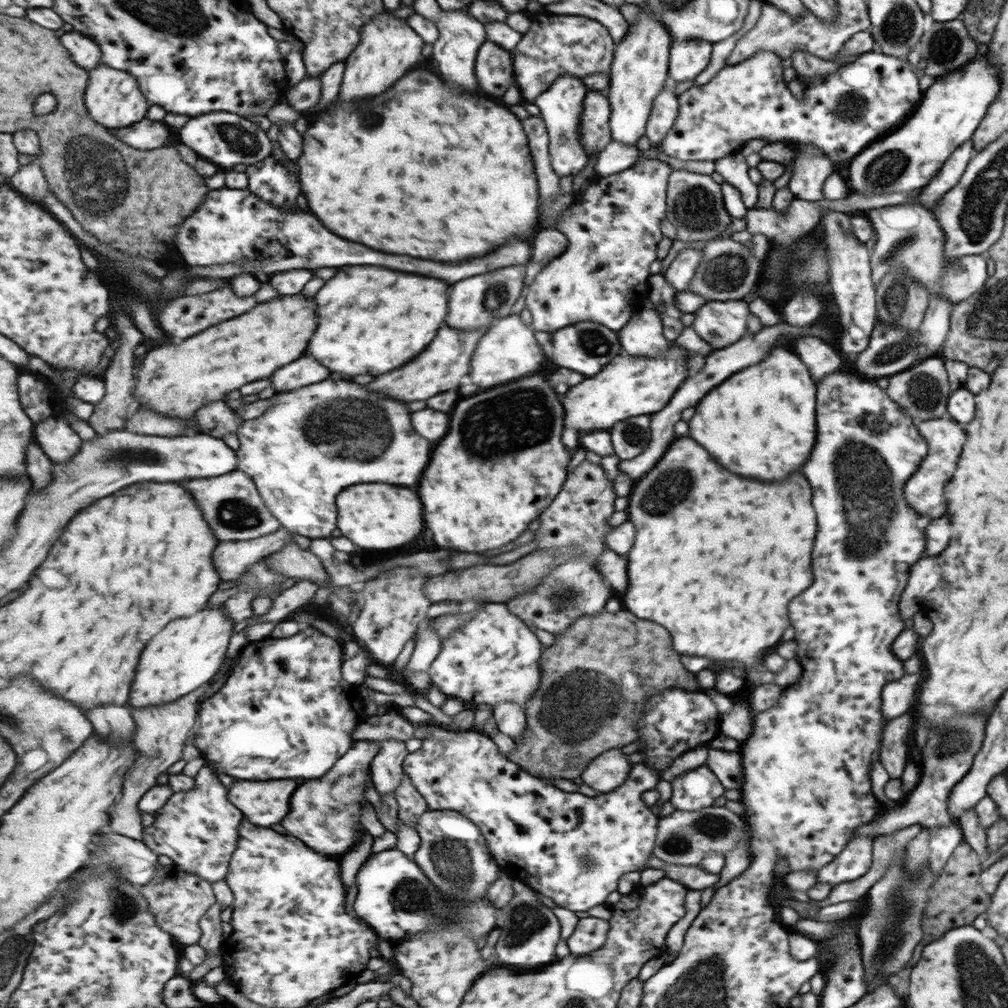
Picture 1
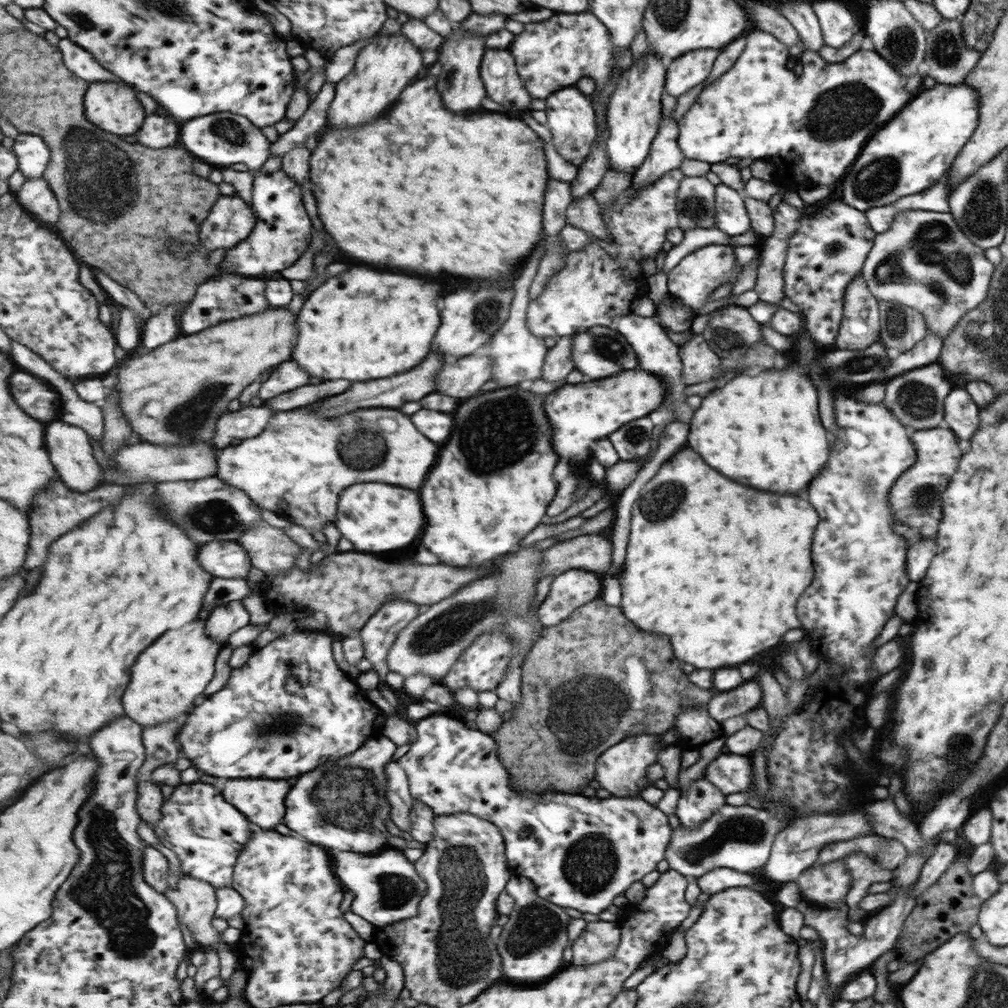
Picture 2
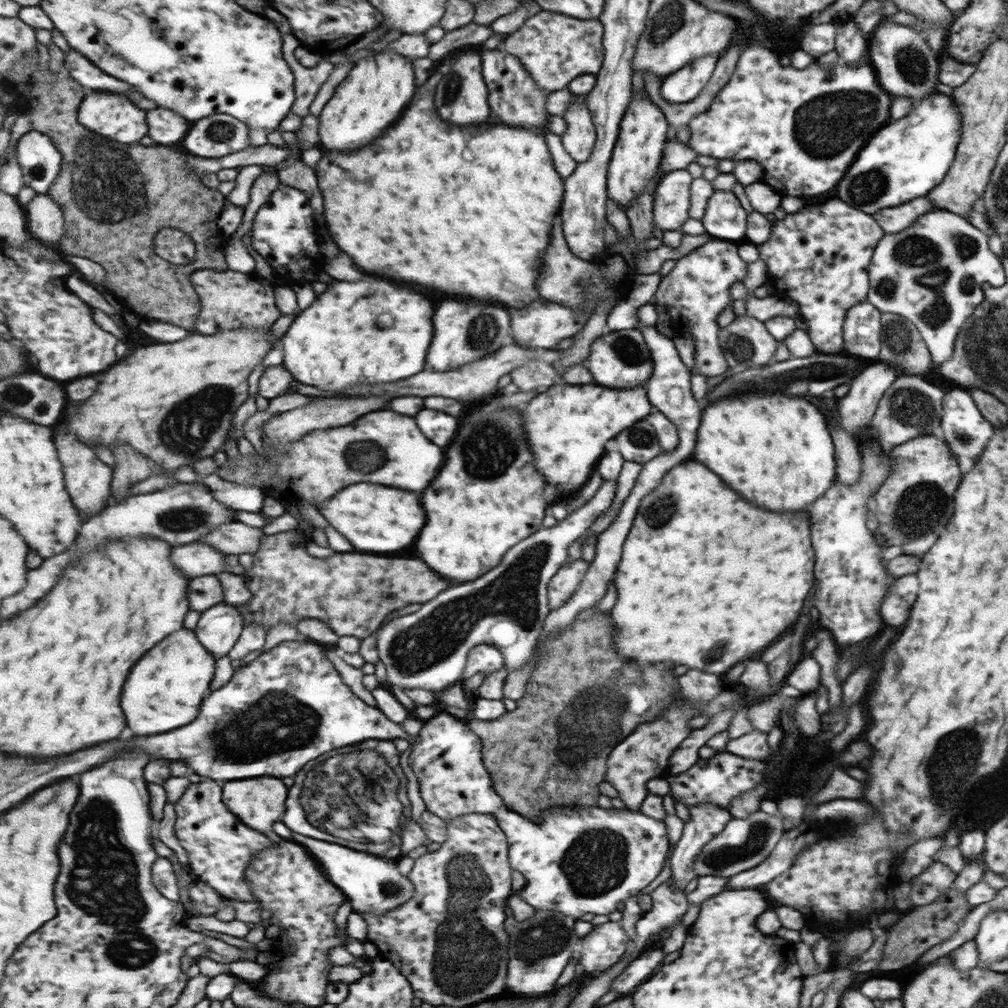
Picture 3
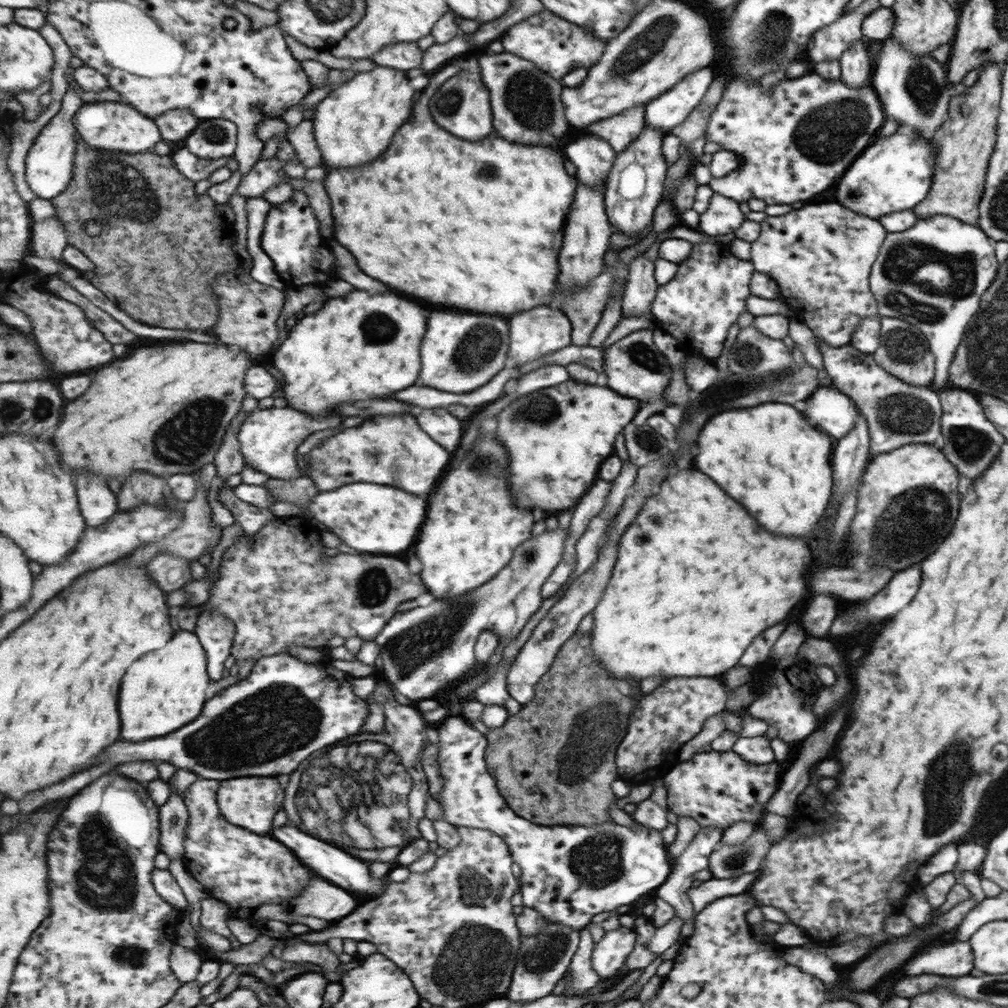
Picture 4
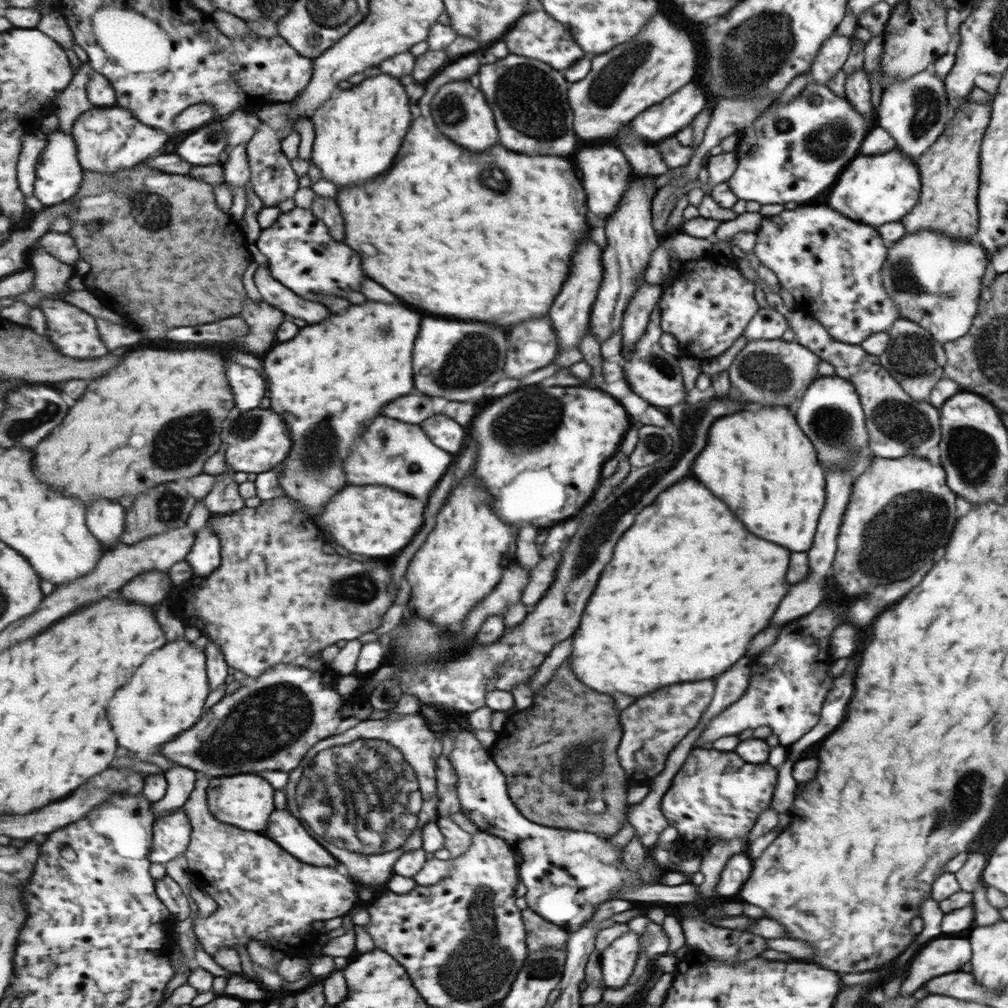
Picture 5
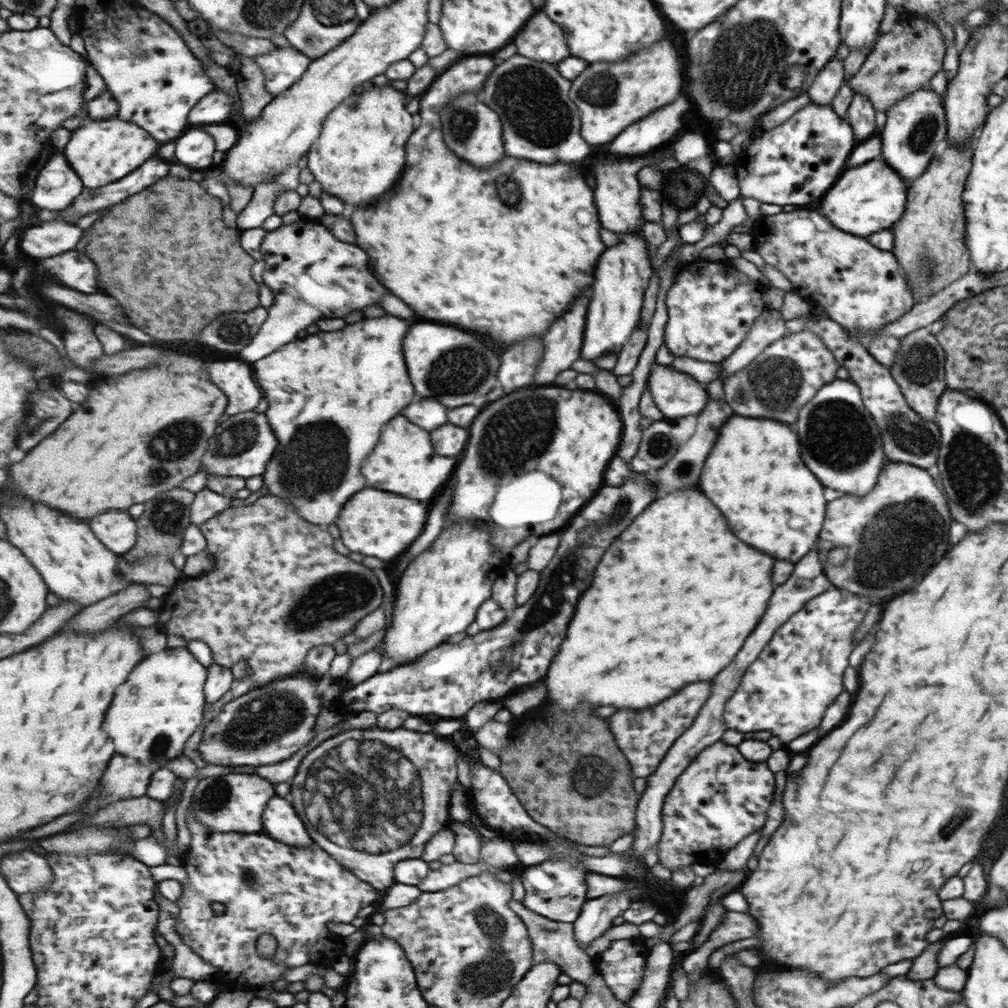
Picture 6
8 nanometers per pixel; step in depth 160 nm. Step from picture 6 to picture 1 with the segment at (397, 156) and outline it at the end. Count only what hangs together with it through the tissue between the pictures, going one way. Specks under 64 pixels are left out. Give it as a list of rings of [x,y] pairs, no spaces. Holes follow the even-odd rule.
[[[386,9],[377,15],[371,23],[364,26],[361,42],[355,51],[348,56],[346,71],[341,85],[339,100],[345,104],[359,98],[373,98],[391,88],[403,74],[413,70],[413,66],[423,58],[423,37],[407,22],[399,18],[395,10]]]

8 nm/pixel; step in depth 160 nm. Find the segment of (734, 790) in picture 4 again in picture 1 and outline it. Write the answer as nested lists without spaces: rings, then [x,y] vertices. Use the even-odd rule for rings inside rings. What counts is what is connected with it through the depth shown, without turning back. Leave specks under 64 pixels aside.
[[[708,749],[705,764],[717,777],[723,788],[741,788],[743,784],[743,767],[738,751]]]

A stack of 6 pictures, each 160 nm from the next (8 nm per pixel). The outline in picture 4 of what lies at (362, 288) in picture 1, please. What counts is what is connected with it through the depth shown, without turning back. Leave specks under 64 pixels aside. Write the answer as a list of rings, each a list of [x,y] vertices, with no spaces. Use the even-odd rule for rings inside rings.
[[[355,290],[347,294],[347,298],[333,298],[329,300],[321,312],[315,312],[315,314],[305,315],[302,319],[298,320],[298,323],[289,330],[288,337],[282,342],[279,349],[273,353],[269,362],[273,364],[283,376],[287,378],[287,386],[280,388],[279,395],[285,397],[288,402],[288,406],[303,412],[309,412],[313,416],[329,416],[333,412],[333,408],[341,402],[349,402],[349,400],[363,400],[365,396],[369,398],[377,398],[377,396],[383,396],[383,394],[393,394],[393,392],[399,392],[399,390],[405,390],[409,386],[413,386],[417,380],[419,380],[419,374],[421,374],[421,349],[424,343],[426,332],[428,331],[427,310],[423,306],[419,306],[417,302],[413,300],[407,300],[407,298],[401,298],[401,296],[395,296],[395,294],[369,294],[369,292],[361,292],[361,290]]]

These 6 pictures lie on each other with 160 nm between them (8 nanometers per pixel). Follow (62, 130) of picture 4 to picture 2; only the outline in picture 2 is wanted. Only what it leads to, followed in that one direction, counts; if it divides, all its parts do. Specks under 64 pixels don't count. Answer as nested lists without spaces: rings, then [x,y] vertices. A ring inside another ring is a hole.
[[[21,133],[14,140],[13,149],[26,179],[44,178],[52,152],[41,136]]]

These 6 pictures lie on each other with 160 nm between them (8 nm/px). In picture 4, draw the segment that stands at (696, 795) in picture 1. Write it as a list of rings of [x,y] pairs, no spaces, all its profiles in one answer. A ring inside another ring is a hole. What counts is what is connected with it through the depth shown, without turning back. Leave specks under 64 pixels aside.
[[[719,827],[700,828],[681,854],[673,859],[672,873],[657,888],[657,896],[672,905],[683,923],[693,916],[686,890],[695,873],[708,869],[708,856],[722,837],[722,831]]]

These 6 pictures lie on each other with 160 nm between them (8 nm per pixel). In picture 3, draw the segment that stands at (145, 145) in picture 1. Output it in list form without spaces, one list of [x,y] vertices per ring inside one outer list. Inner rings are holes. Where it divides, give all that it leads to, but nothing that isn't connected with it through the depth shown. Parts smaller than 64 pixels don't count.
[[[157,108],[147,114],[149,122],[149,136],[159,142],[159,144],[173,144],[173,142],[183,141],[189,133],[193,124],[187,121],[185,117],[179,116],[173,110]]]

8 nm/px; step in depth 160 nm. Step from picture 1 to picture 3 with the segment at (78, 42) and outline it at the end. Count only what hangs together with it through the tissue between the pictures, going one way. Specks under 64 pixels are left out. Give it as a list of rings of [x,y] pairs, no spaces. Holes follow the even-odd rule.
[[[70,48],[65,55],[65,67],[68,69],[71,77],[93,91],[110,91],[115,93],[136,90],[136,88],[125,84],[123,80],[119,80],[116,76],[107,74],[92,60],[85,57],[83,53],[73,48]]]

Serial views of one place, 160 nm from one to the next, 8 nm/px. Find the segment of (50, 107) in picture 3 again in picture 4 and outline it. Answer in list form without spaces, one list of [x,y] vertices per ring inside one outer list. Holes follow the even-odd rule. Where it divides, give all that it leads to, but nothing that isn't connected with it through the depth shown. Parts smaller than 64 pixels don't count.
[[[77,133],[77,139],[79,139],[79,146],[76,148],[73,180],[70,181],[65,192],[52,198],[52,201],[57,211],[56,216],[63,222],[68,232],[68,244],[83,251],[83,254],[96,264],[92,283],[99,287],[112,301],[115,301],[119,307],[123,308],[126,313],[145,324],[159,328],[209,332],[220,316],[220,301],[214,293],[212,284],[216,282],[219,276],[228,274],[229,271],[235,271],[237,267],[242,266],[241,258],[233,249],[235,242],[237,242],[235,237],[236,223],[228,222],[223,215],[217,212],[218,202],[213,200],[208,192],[202,196],[195,192],[195,182],[189,181],[177,169],[171,156],[159,156],[155,152],[147,152],[147,154],[103,152],[85,144],[79,133]]]

